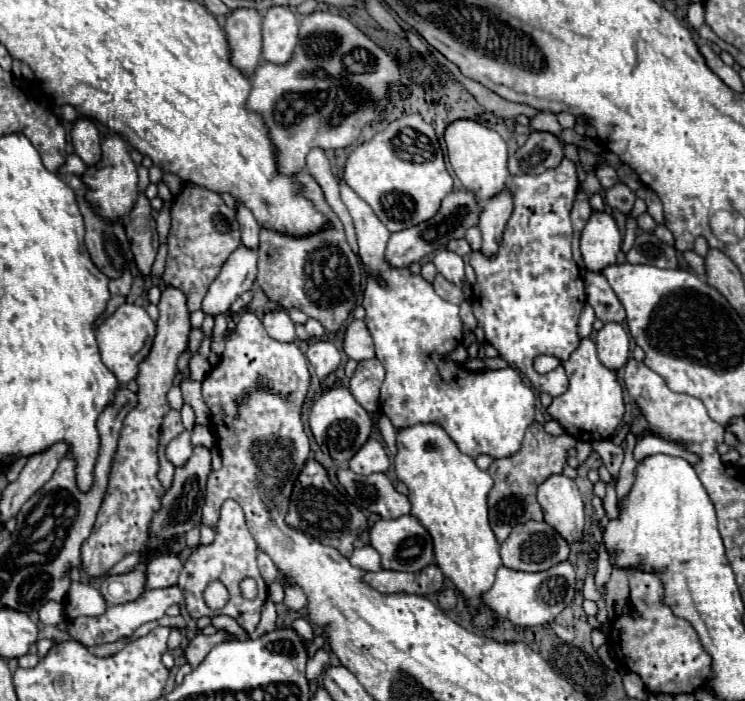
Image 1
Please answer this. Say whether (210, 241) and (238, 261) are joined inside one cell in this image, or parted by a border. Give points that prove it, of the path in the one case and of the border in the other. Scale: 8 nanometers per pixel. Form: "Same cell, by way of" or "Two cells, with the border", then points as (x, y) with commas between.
Two cells, with the border (201, 310), (202, 301), (212, 281), (220, 274), (224, 263), (227, 263), (228, 257), (241, 246)

